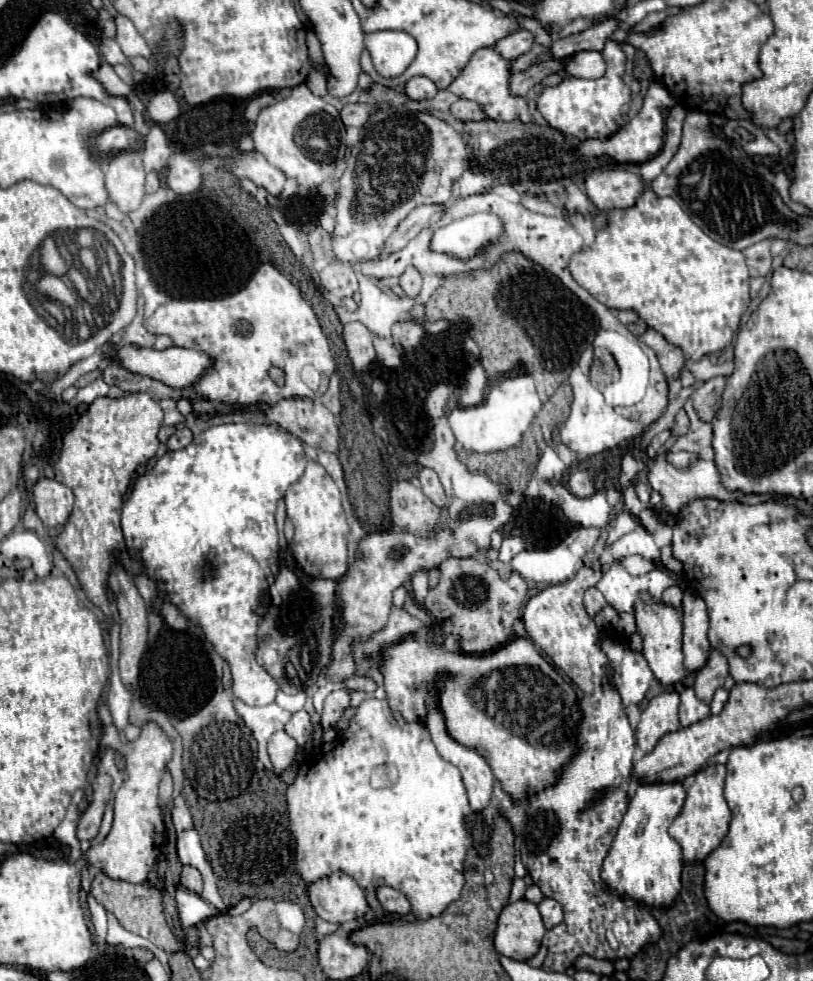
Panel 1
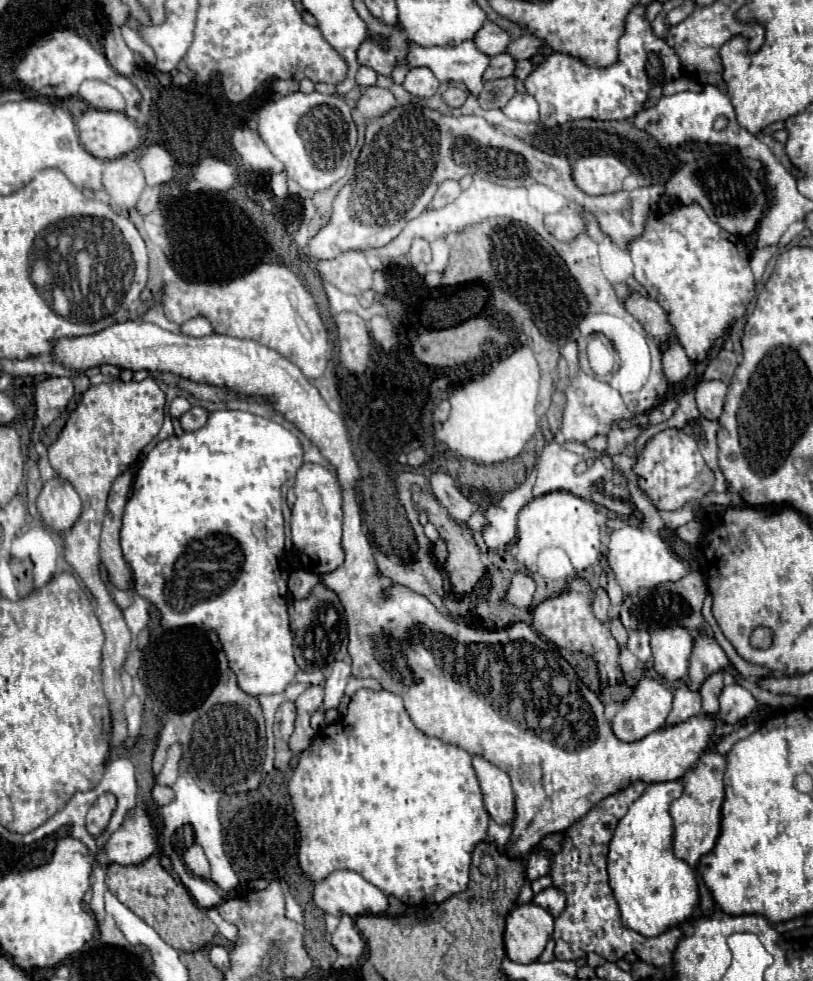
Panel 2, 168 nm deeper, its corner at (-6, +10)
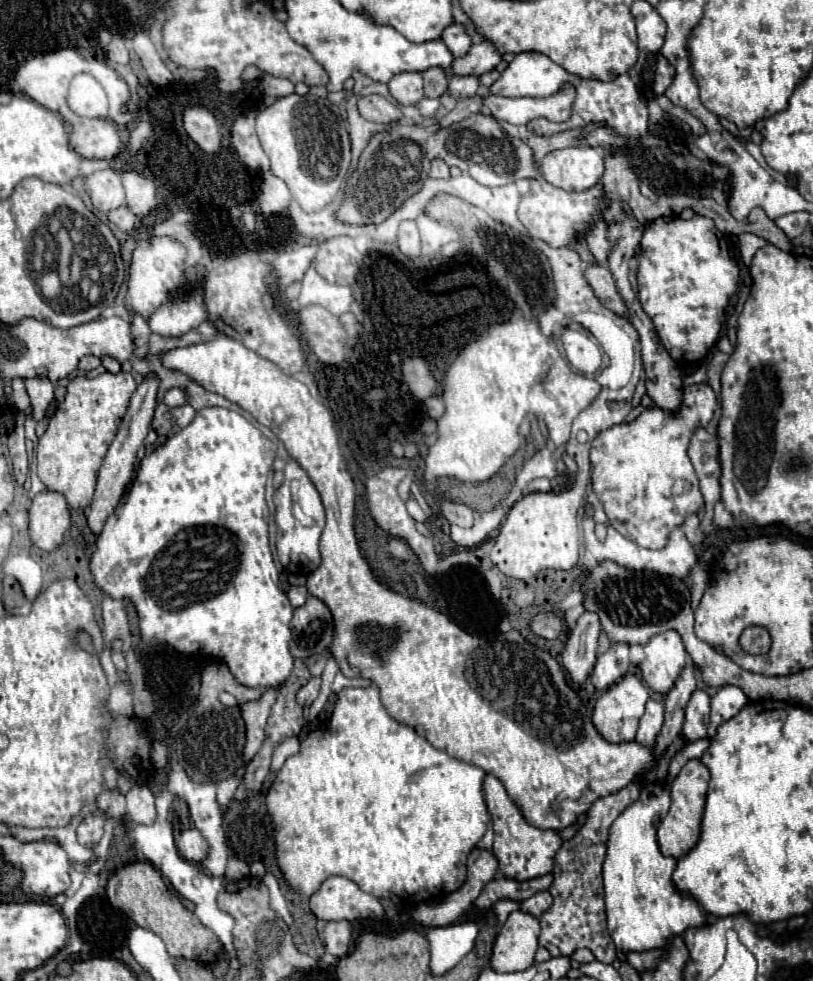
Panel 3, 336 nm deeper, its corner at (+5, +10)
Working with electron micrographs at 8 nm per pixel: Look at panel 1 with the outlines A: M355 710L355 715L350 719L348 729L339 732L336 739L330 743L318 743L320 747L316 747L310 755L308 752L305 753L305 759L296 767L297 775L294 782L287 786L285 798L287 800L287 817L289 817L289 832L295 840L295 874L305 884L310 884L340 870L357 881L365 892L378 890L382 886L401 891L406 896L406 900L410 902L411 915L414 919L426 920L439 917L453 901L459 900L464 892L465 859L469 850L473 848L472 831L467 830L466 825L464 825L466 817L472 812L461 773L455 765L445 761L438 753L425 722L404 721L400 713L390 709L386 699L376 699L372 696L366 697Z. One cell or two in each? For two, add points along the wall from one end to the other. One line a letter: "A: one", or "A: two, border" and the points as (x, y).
A: one

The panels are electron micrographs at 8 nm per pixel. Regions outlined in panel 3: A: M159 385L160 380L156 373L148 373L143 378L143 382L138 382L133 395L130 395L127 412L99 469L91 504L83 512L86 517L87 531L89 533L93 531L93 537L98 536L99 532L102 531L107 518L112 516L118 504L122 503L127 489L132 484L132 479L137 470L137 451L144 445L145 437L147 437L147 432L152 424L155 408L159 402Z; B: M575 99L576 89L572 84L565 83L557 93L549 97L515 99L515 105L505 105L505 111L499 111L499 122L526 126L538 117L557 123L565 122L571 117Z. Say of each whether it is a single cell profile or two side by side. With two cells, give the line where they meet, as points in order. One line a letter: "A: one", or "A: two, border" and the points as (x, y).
A: one
B: one

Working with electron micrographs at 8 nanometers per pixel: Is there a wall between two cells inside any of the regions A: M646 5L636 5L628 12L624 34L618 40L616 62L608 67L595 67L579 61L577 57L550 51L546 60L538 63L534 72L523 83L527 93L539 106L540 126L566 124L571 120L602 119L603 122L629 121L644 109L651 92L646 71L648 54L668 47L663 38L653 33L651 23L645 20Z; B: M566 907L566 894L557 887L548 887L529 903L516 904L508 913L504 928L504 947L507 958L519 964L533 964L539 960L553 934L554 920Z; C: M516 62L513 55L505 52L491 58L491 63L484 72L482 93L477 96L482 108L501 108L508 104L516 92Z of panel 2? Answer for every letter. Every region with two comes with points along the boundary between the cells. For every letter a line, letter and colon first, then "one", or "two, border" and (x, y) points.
A: one
B: two, border (531, 902), (539, 904), (554, 917)
C: two, border (513, 74), (498, 77), (484, 81)

